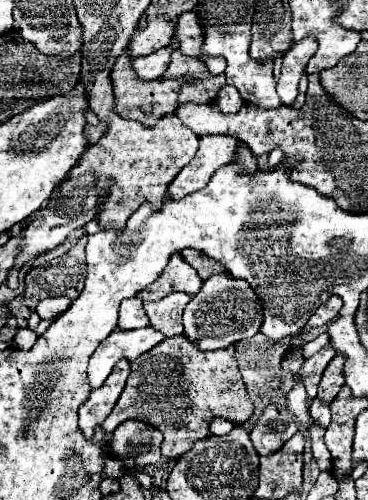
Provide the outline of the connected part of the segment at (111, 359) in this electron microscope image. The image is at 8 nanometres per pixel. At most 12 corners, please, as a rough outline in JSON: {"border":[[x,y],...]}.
{"border":[[155,328],[113,330],[95,350],[87,384],[97,390],[113,366],[133,362],[165,336]]}

